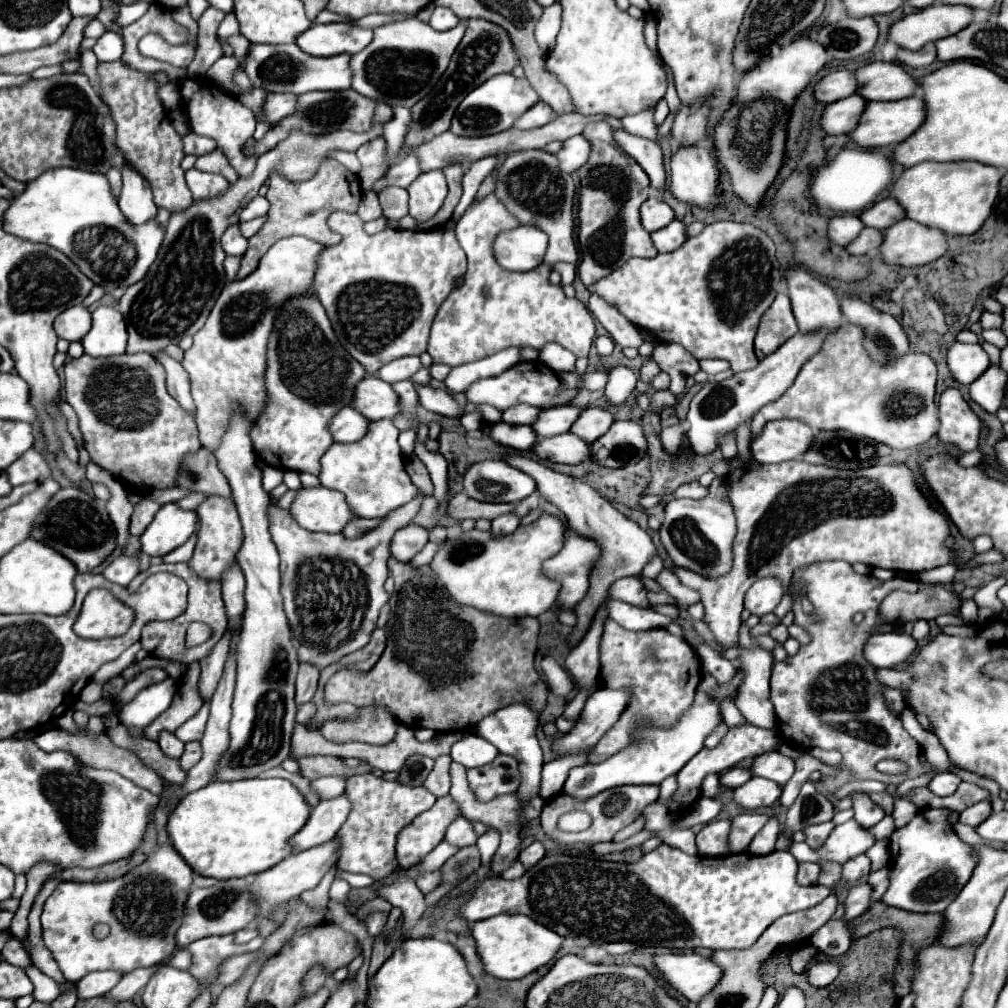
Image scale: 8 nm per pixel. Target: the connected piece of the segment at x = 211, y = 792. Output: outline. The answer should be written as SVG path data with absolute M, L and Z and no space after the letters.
M242 779L230 783L210 783L190 795L186 795L168 819L168 833L176 851L188 861L194 873L216 879L232 879L232 877L248 877L278 861L286 859L294 849L290 849L290 837L302 829L310 817L310 805L304 795L294 789L294 785L286 779Z

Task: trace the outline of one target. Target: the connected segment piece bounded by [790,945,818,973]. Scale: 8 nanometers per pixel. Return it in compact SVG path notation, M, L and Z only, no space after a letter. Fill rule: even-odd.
M812 945L800 947L800 949L792 951L792 955L790 955L790 965L792 965L792 969L794 969L796 973L802 973L802 971L806 969L806 963L808 963L816 953L818 953L818 951L816 951Z

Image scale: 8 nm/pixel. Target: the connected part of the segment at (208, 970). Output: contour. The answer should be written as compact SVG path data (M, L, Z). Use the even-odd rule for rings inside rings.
M222 935L222 937L204 937L194 943L190 943L186 949L192 953L192 965L190 965L190 975L202 981L204 985L212 983L216 977L218 965L238 953L248 953L248 951L258 951L262 947L264 937L256 937L250 943L238 945L234 941L234 935Z

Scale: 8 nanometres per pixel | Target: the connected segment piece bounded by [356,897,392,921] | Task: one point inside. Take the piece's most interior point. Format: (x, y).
(379, 904)

